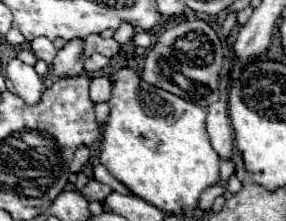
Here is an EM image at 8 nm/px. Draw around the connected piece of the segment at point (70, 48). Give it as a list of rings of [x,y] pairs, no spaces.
[[[72,40],[68,42],[62,50],[58,50],[50,70],[58,78],[66,76],[80,76],[84,74],[84,54],[82,54],[82,40]]]

